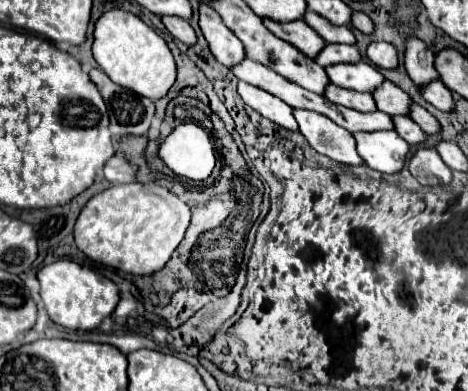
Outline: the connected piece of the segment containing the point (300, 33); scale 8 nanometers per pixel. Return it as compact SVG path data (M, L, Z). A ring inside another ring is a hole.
M263 20L263 24L277 38L293 44L309 58L315 58L319 50L325 46L325 40L313 28L309 28L303 20L293 20L291 24L275 24L275 20Z

